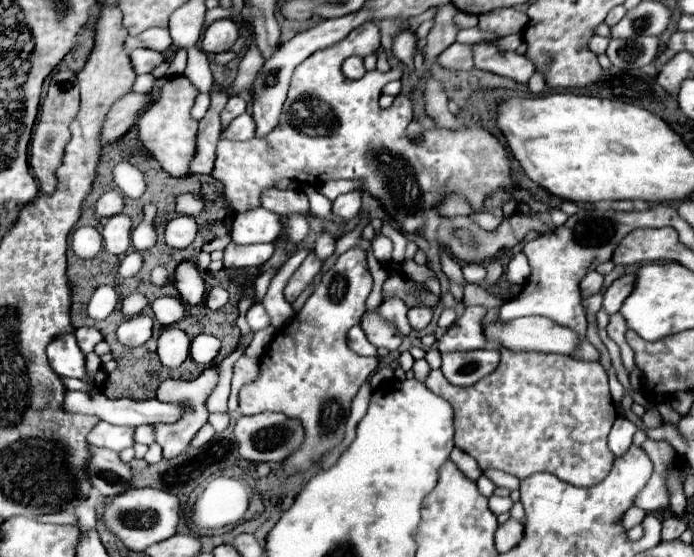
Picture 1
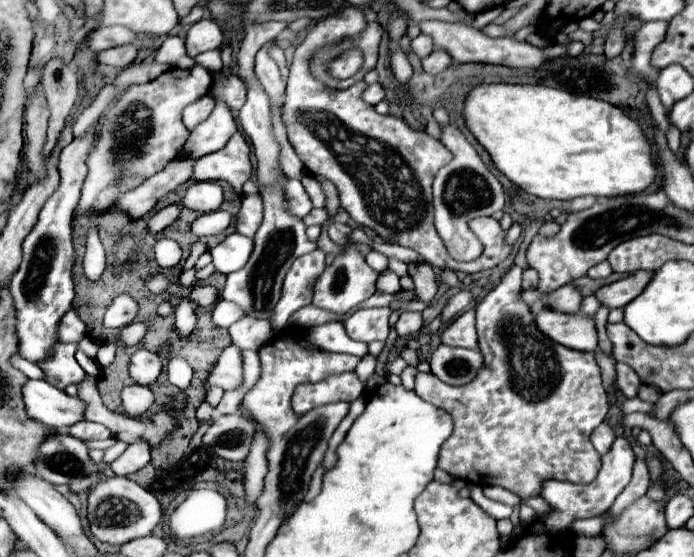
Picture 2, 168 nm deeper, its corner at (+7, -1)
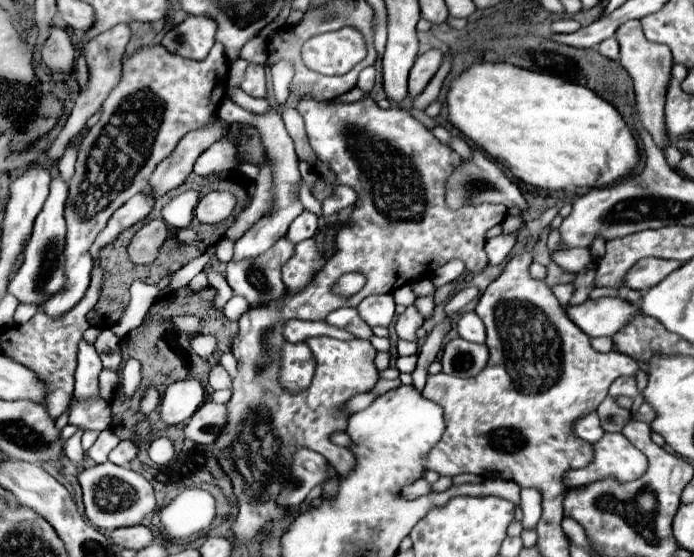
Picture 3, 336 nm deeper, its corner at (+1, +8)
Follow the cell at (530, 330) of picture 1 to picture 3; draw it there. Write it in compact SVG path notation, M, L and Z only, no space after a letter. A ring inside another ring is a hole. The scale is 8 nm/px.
M602 297L584 301L582 305L566 307L568 317L590 337L612 337L640 313L636 305L620 297Z

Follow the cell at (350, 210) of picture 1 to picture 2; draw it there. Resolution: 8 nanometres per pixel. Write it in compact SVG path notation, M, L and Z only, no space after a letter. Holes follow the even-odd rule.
M314 208L306 218L304 218L304 222L306 222L306 226L312 226L312 224L326 224L330 220L330 214L328 214L328 210L324 210L324 208Z

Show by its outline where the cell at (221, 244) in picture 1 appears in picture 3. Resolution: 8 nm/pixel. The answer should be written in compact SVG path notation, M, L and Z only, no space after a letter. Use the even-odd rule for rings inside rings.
M171 275L166 276L157 285L148 285L148 283L142 283L142 281L134 281L132 287L130 287L132 299L130 299L124 315L120 317L120 321L116 325L112 325L112 333L122 339L132 329L142 325L150 305L156 301L160 290L169 285L170 279Z

